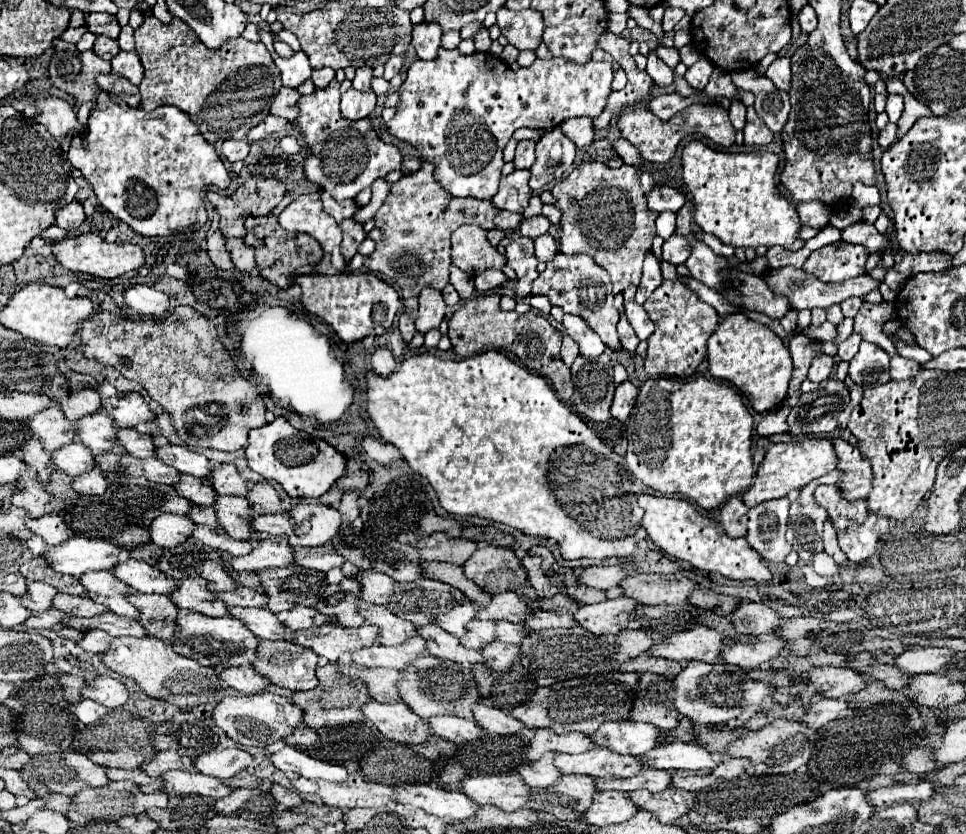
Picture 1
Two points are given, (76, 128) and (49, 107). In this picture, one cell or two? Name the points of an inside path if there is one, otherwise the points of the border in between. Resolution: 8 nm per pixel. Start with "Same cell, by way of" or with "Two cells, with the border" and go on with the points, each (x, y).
Same cell, by way of (61, 112)

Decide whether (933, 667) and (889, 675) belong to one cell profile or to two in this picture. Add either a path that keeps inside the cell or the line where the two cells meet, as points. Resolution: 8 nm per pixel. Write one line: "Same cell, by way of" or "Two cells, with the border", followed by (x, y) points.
Two cells, with the border (892, 664), (897, 666), (897, 668), (902, 673), (912, 675)

